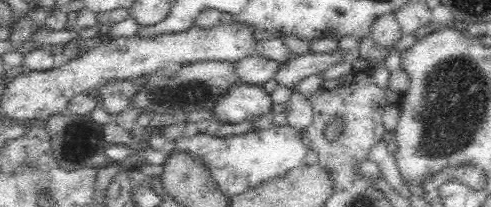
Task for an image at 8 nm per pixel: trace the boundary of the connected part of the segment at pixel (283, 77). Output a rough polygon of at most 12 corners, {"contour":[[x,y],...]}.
{"contour":[[342,50],[291,56],[273,81],[292,91],[345,58]]}

